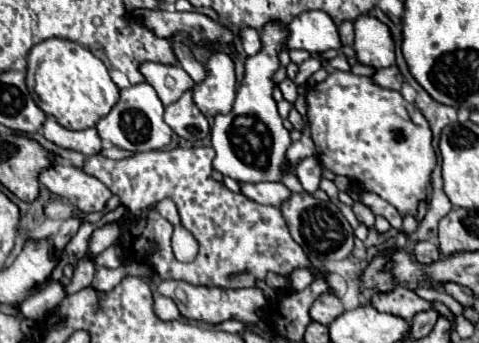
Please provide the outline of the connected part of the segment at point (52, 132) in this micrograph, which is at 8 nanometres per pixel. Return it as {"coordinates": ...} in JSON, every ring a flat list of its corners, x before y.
{"coordinates":[[47,117,45,125,43,125,43,135,45,139,49,139,51,143,55,143,57,147,63,149,71,149,71,151,79,151,85,157,87,155,95,155,101,151,101,139,95,133,95,129,83,129,83,131,71,131,65,129,57,123,55,117]]}

